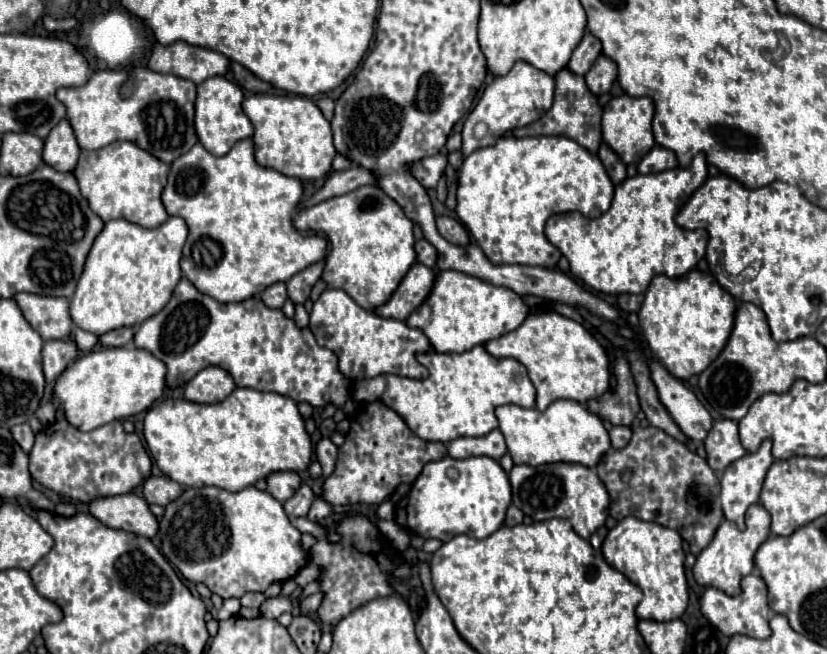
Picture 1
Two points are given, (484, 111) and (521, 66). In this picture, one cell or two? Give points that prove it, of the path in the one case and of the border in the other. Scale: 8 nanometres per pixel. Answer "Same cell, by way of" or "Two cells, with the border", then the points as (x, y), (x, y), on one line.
Same cell, by way of (480, 109)

